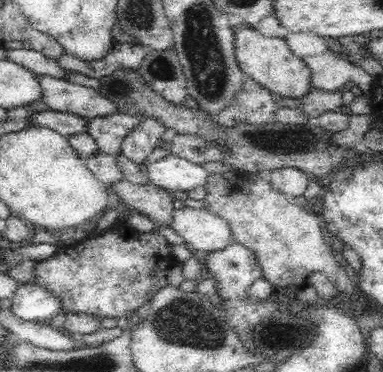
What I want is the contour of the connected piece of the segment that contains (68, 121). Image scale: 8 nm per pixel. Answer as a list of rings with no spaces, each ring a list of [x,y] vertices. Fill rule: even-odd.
[[[60,111],[30,113],[29,126],[47,127],[63,136],[85,132],[87,119]]]

